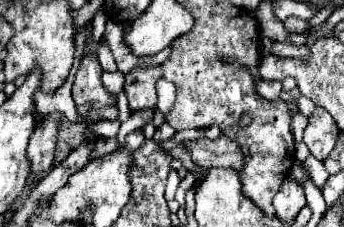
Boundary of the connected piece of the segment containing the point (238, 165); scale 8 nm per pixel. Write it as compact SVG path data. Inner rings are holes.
M224 134L218 136L216 140L200 138L198 142L184 142L184 144L190 148L192 160L206 170L214 166L228 166L234 170L242 170L242 166L246 164L246 156L240 150L240 144L236 144L236 140Z

